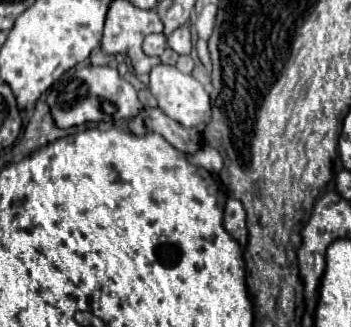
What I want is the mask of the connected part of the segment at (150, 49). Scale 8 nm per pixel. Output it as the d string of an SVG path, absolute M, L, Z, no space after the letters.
M150 34L144 40L144 54L148 56L160 56L166 48L166 36L164 34Z

